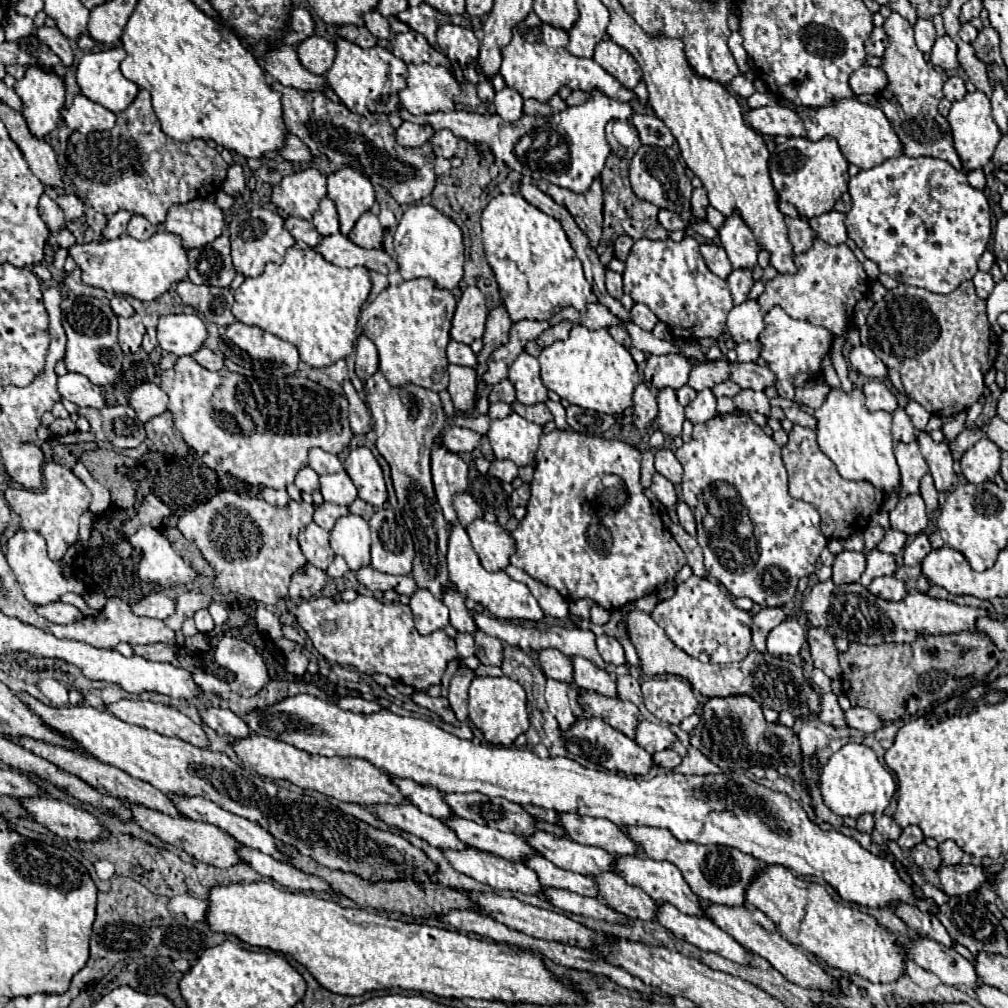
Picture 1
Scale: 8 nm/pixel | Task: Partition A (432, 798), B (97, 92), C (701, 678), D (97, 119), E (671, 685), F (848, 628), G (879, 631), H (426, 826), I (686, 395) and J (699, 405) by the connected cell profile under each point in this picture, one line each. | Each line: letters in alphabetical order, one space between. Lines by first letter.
A
B
C
D
E
F G
H
I
J

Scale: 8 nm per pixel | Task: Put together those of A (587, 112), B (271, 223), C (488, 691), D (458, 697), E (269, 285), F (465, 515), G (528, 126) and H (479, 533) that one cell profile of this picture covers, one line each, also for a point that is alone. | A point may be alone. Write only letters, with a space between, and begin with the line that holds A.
A G
B
C
D
E
F
H

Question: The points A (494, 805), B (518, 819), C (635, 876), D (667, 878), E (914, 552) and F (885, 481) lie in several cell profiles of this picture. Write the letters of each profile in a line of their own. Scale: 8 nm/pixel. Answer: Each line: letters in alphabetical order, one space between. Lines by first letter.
A B
C D
E
F

